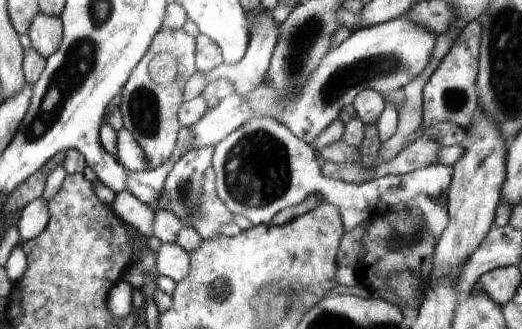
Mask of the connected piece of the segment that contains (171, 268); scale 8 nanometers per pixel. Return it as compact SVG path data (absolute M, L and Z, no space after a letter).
M162 243L155 254L157 274L173 279L176 284L189 275L189 254L177 243Z

